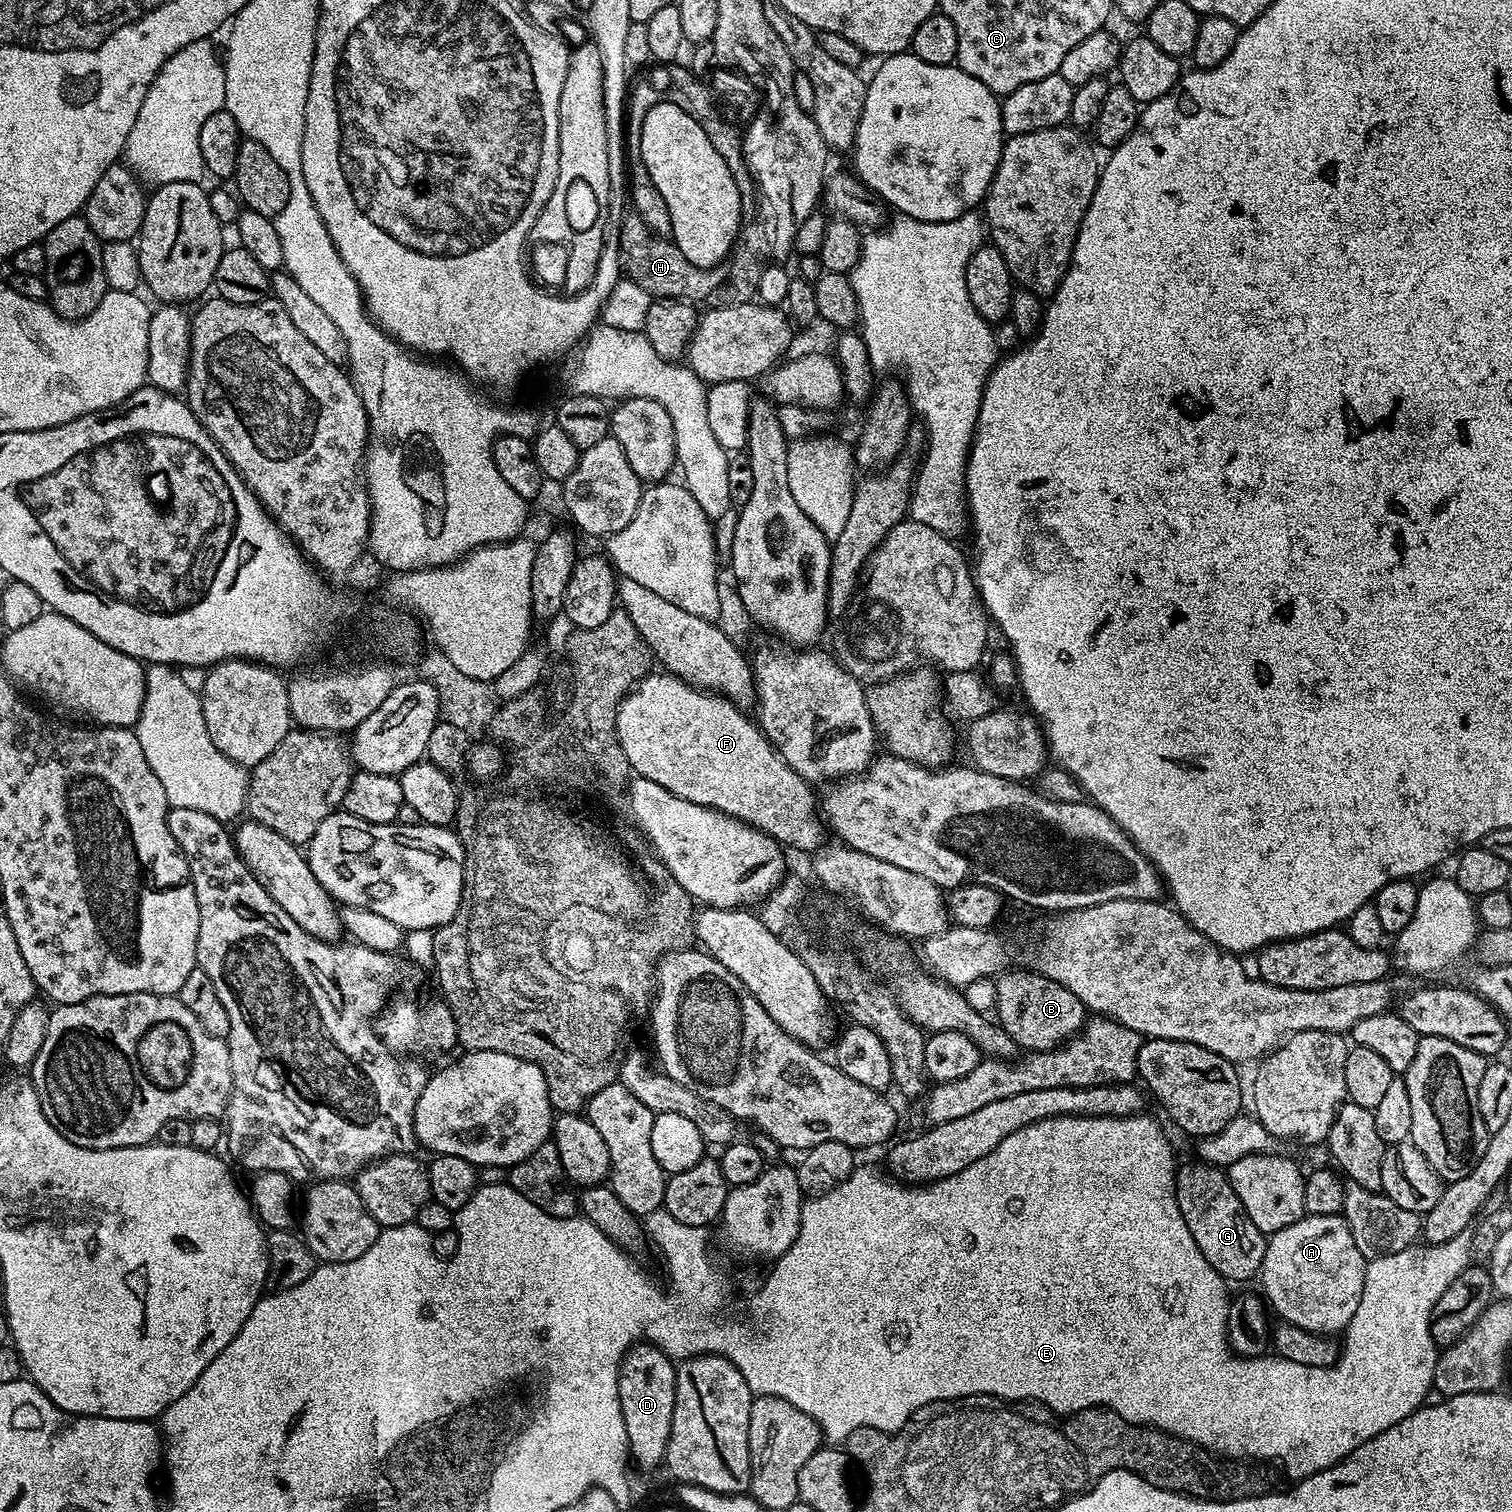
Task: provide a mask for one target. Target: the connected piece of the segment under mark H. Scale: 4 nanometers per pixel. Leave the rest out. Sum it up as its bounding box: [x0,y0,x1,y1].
[616,210,729,302]

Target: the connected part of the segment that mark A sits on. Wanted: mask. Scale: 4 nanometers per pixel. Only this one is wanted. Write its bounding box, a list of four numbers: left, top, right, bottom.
[1258,1215,1366,1337]

